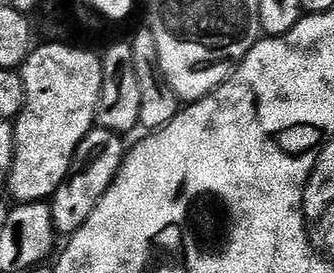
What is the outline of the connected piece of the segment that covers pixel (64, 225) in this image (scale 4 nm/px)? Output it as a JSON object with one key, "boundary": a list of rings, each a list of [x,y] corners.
{"boundary":[[[95,128],[83,139],[74,153],[74,164],[70,166],[70,176],[65,185],[54,193],[50,210],[54,216],[54,228],[59,234],[72,235],[92,215],[92,211],[100,203],[100,199],[110,189],[116,179],[122,161],[126,158],[128,145],[125,145],[119,134],[108,129]]]}

